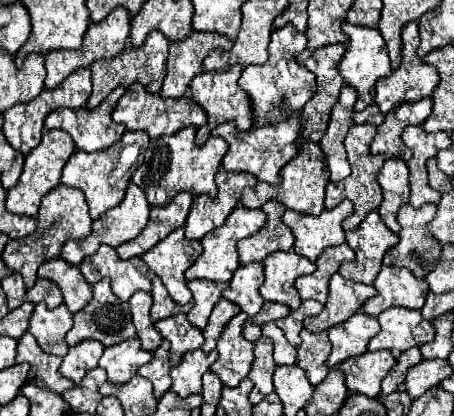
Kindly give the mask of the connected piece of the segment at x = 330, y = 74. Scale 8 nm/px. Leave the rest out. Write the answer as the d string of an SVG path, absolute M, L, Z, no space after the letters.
M330 44L330 46L322 46L322 48L318 48L318 50L314 50L314 54L306 60L306 68L316 76L316 82L318 82L318 88L316 88L316 94L314 94L314 98L310 100L310 104L306 104L304 106L304 110L302 110L302 114L300 114L300 126L302 126L302 130L300 130L300 136L298 136L298 140L300 142L318 142L322 136L324 136L324 132L326 132L326 128L328 128L328 120L330 120L330 112L332 112L332 106L336 104L336 100L338 100L338 96L340 96L340 90L342 90L342 78L338 78L338 70L336 70L336 66L338 66L338 62L342 60L342 56L344 56L344 52L346 52L346 46L344 44Z

